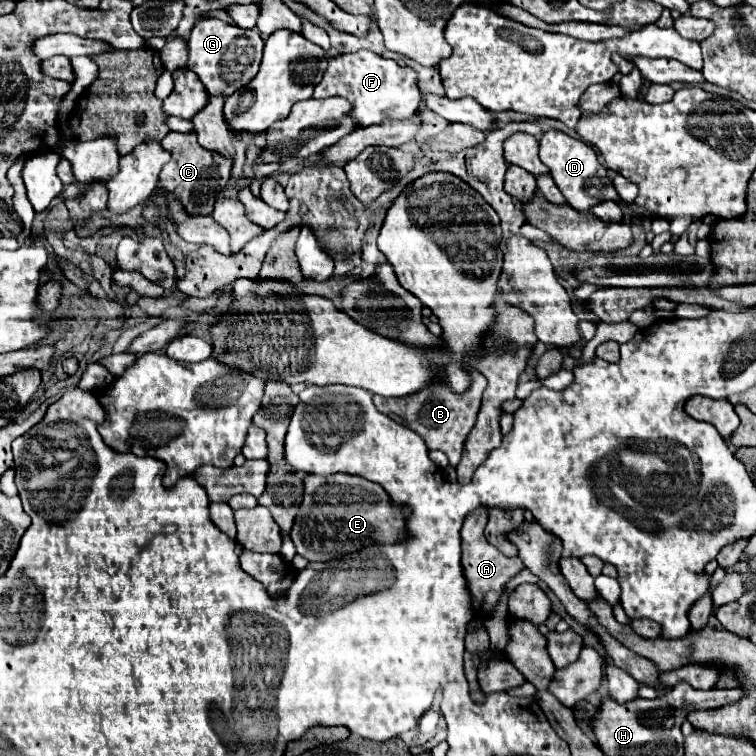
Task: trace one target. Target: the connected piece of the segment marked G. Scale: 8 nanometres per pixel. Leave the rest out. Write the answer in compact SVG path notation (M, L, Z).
M200 19L196 21L188 37L186 67L198 75L208 95L228 97L246 87L256 77L262 59L262 47L264 41L260 39L260 33L256 33L256 29L240 29L220 19Z

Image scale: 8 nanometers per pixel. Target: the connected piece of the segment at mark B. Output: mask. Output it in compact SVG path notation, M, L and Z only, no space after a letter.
M470 371L470 375L472 375L472 385L462 395L454 395L444 383L432 383L432 385L428 385L428 389L422 389L414 397L398 397L398 399L374 397L374 405L380 413L392 417L394 421L398 421L398 423L404 421L406 427L416 431L426 441L428 449L442 451L448 457L450 465L456 467L462 457L464 441L474 427L476 413L478 413L480 401L482 401L482 393L486 389L486 379L478 371Z

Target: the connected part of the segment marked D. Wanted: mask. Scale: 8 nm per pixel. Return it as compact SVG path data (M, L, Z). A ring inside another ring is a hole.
M548 131L540 139L540 159L550 169L554 183L566 197L566 203L570 207L574 207L576 211L586 213L602 201L618 201L620 199L616 189L612 187L606 167L600 165L596 151L590 145L586 145L584 141L568 137L566 133L560 133L560 131Z

